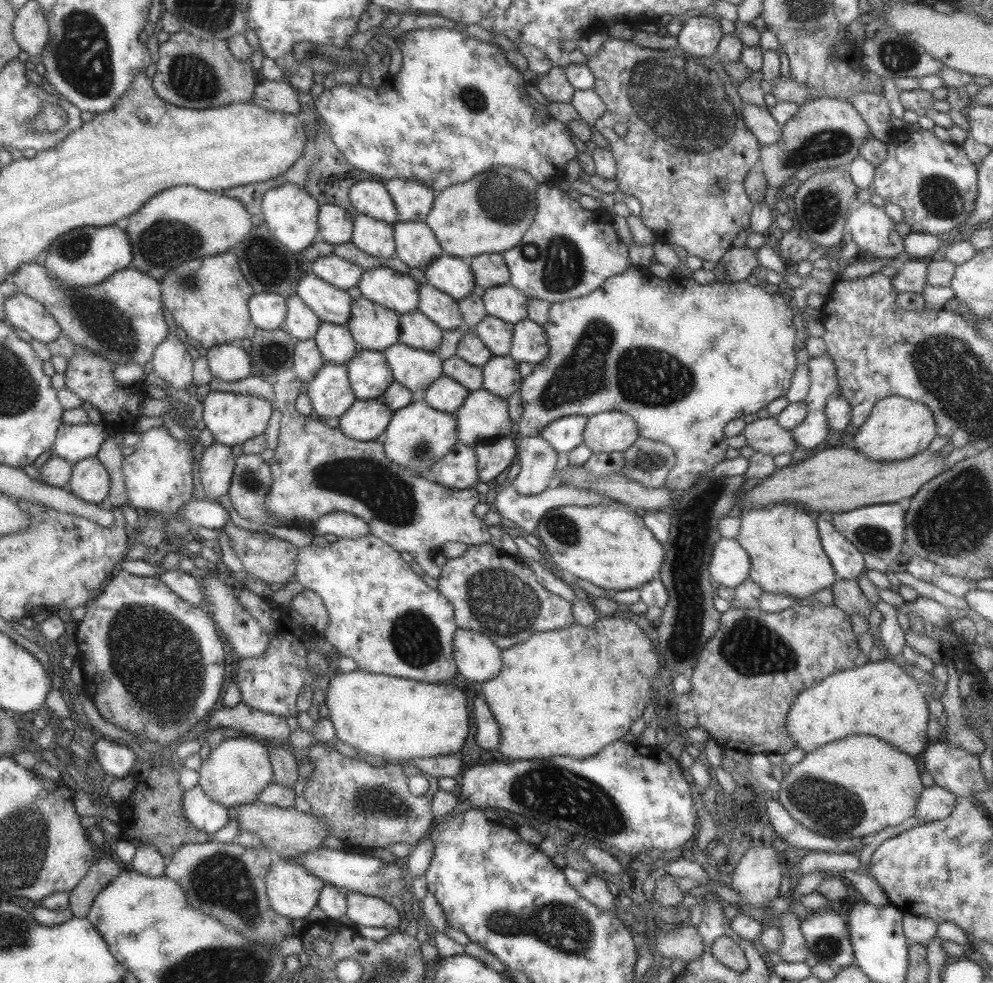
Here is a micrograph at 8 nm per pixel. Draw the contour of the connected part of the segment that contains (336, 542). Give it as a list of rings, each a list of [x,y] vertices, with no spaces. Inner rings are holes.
[[[368,532],[361,538],[329,538],[329,545],[325,547],[315,546],[312,543],[299,547],[296,552],[296,567],[292,580],[299,582],[304,589],[312,590],[315,594],[319,595],[319,598],[321,598],[328,612],[328,623],[320,632],[320,636],[325,639],[327,643],[331,644],[331,647],[333,647],[340,656],[349,658],[355,662],[358,670],[370,674],[383,674],[425,683],[443,683],[445,685],[452,683],[453,677],[455,673],[457,673],[451,646],[453,633],[457,630],[457,625],[454,621],[453,607],[440,592],[437,592],[436,588],[434,589],[427,586],[421,580],[419,574],[409,569],[409,565],[401,559],[399,552],[393,550],[393,547],[383,542],[380,538]]]

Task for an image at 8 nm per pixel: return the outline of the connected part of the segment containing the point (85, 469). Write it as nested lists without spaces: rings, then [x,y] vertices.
[[[88,457],[74,463],[70,479],[65,487],[77,498],[96,505],[105,504],[110,480],[106,468],[96,457]]]

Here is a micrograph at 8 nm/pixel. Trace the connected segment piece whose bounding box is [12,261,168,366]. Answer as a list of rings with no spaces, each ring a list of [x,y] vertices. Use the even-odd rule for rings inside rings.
[[[31,261],[13,271],[12,282],[19,292],[30,296],[49,312],[60,326],[61,334],[75,347],[92,350],[113,366],[127,362],[143,366],[151,359],[157,344],[166,337],[161,286],[154,278],[137,270],[117,270],[93,286],[73,288],[54,280],[39,261]]]

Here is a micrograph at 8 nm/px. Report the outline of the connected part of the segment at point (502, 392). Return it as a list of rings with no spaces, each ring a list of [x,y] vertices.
[[[509,355],[492,356],[480,369],[482,388],[487,392],[507,399],[520,389],[522,378],[518,373],[518,363]]]

